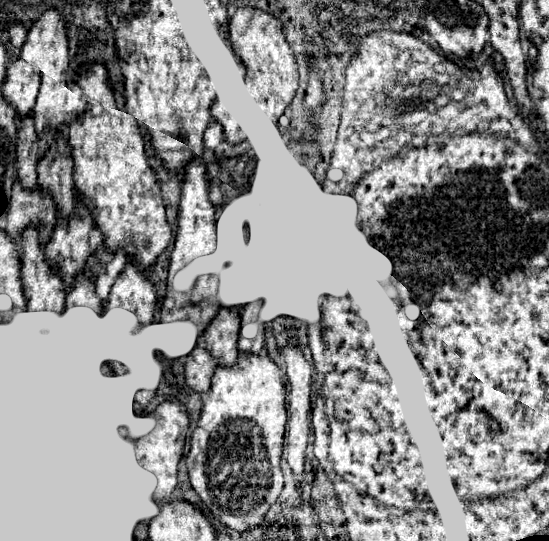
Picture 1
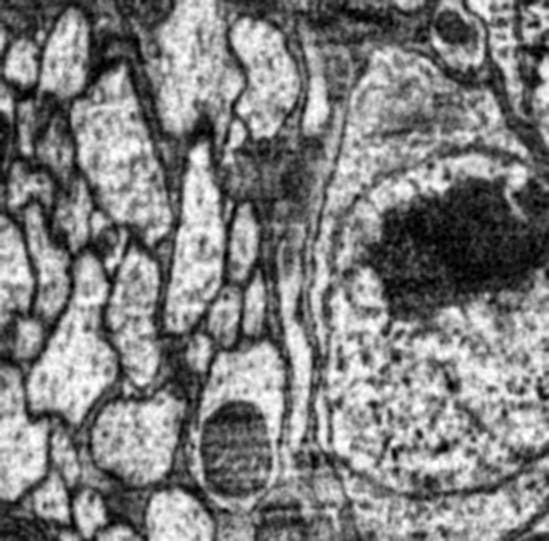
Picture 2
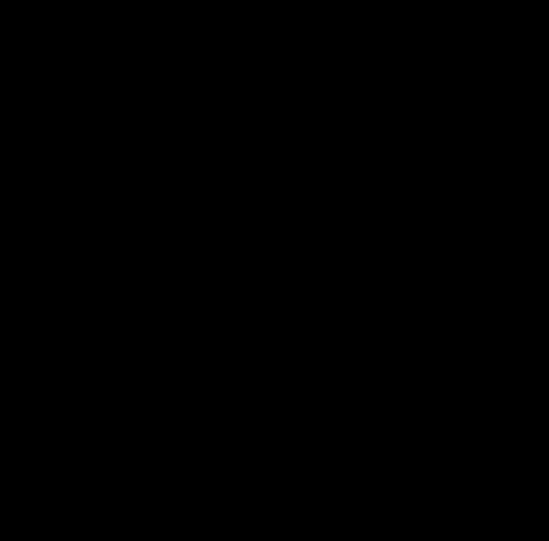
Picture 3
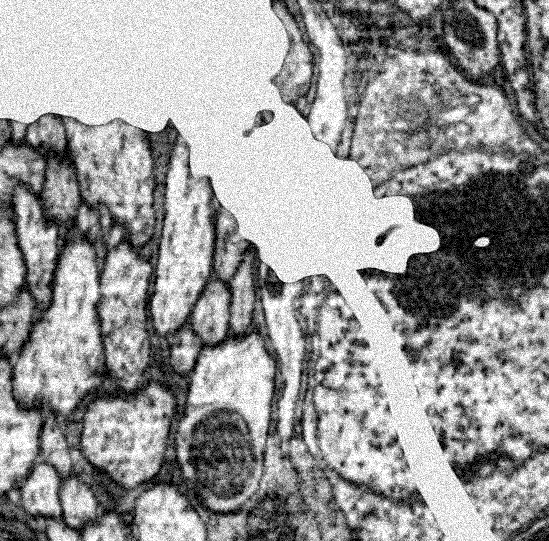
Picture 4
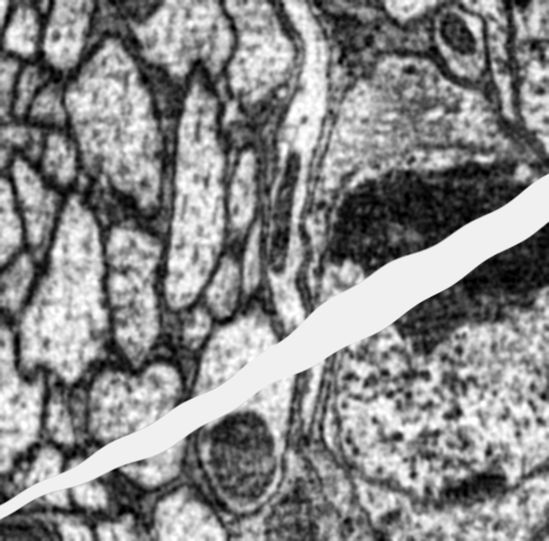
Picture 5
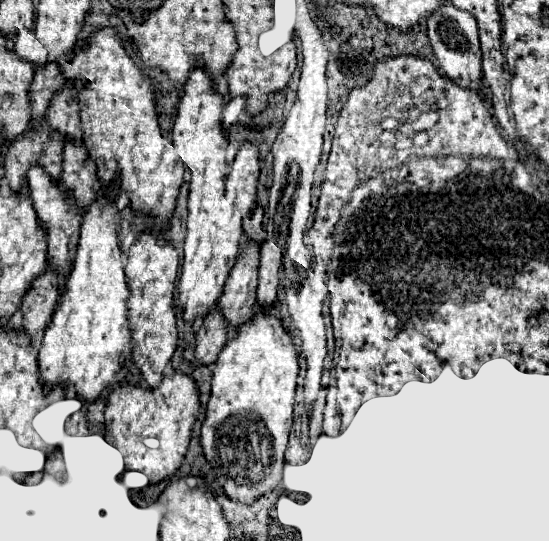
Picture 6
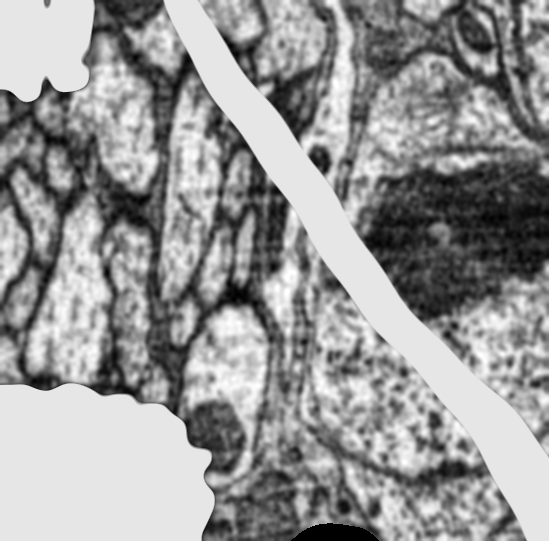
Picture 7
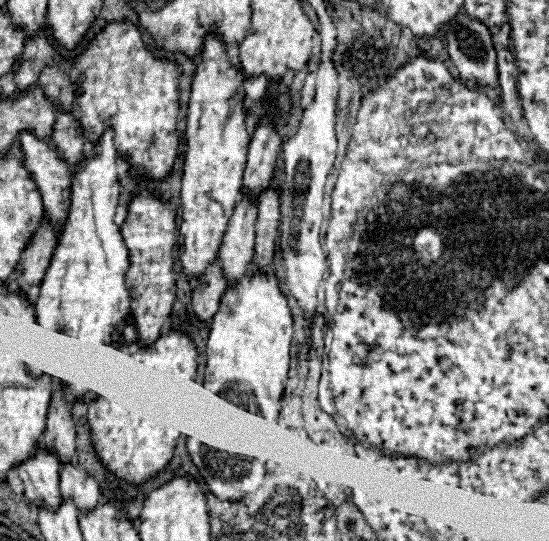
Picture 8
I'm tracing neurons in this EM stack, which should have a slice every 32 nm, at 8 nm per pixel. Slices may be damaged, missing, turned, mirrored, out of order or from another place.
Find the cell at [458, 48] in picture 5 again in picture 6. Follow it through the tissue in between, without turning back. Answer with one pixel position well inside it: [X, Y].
[454, 34]

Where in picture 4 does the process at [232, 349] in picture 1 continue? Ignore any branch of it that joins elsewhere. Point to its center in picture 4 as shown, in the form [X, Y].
[209, 318]

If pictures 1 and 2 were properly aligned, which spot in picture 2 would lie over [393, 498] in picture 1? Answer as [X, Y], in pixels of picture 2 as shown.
[393, 485]

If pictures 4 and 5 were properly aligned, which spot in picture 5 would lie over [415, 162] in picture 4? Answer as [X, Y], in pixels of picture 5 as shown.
[393, 149]

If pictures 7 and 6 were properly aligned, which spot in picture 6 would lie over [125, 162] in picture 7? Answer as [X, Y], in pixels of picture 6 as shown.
[149, 173]

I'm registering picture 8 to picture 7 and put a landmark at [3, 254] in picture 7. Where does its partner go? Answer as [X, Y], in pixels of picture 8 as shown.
[15, 225]

